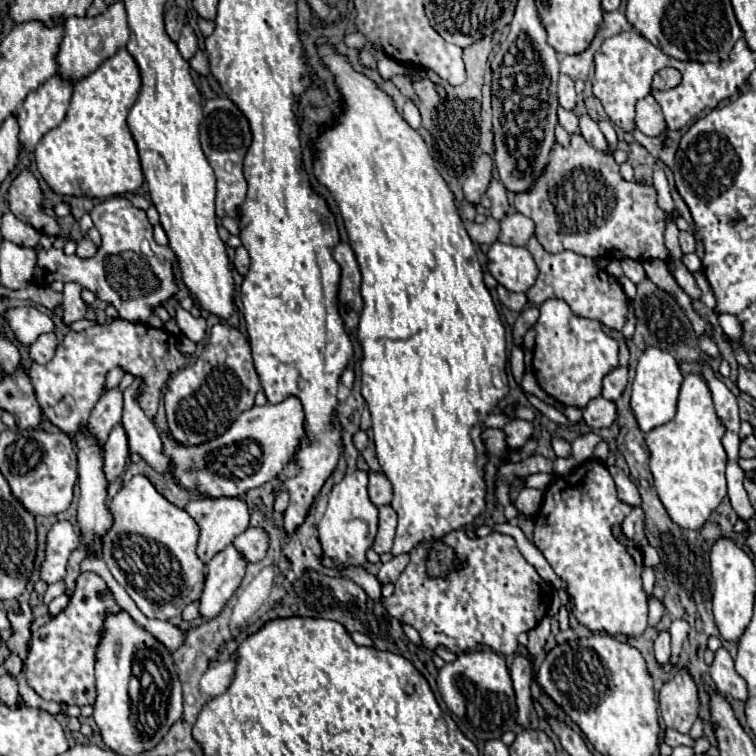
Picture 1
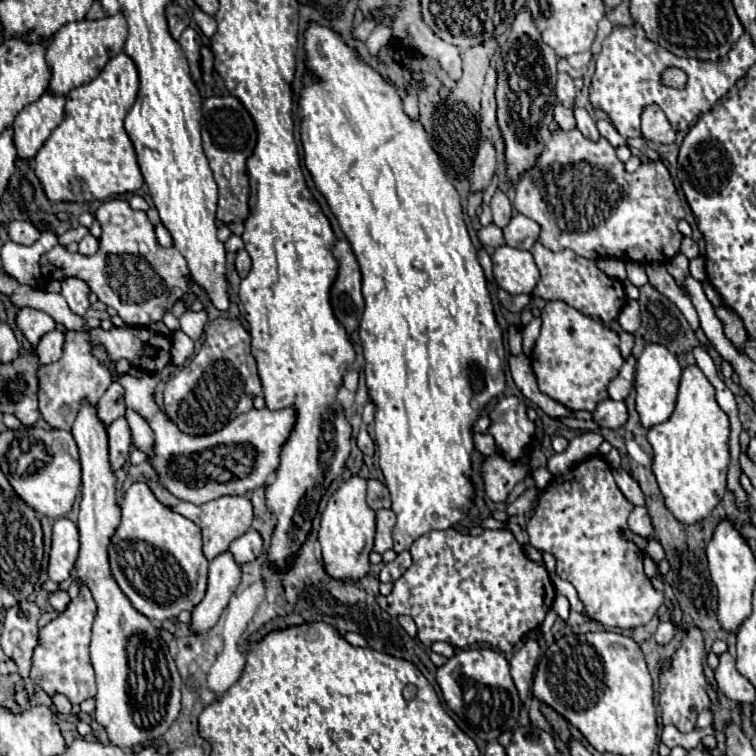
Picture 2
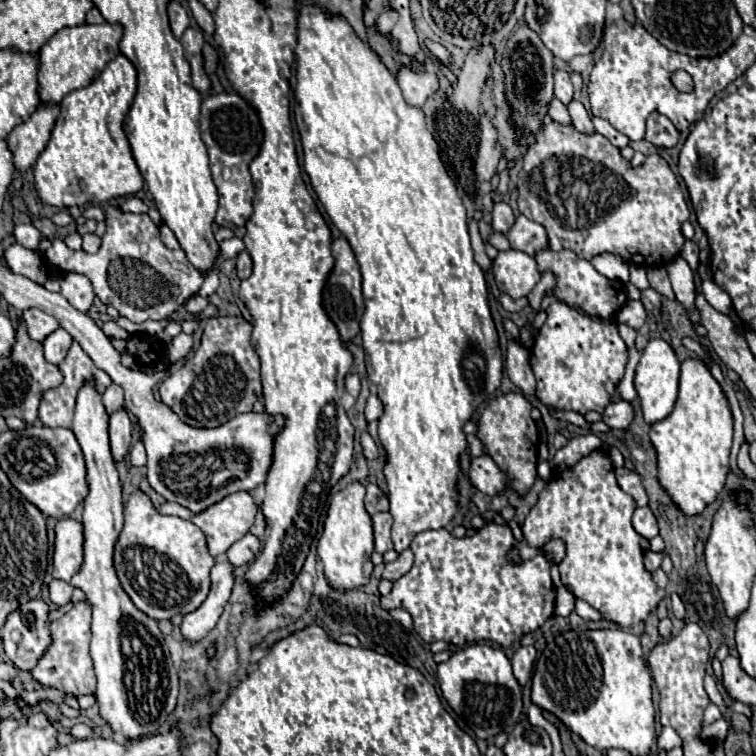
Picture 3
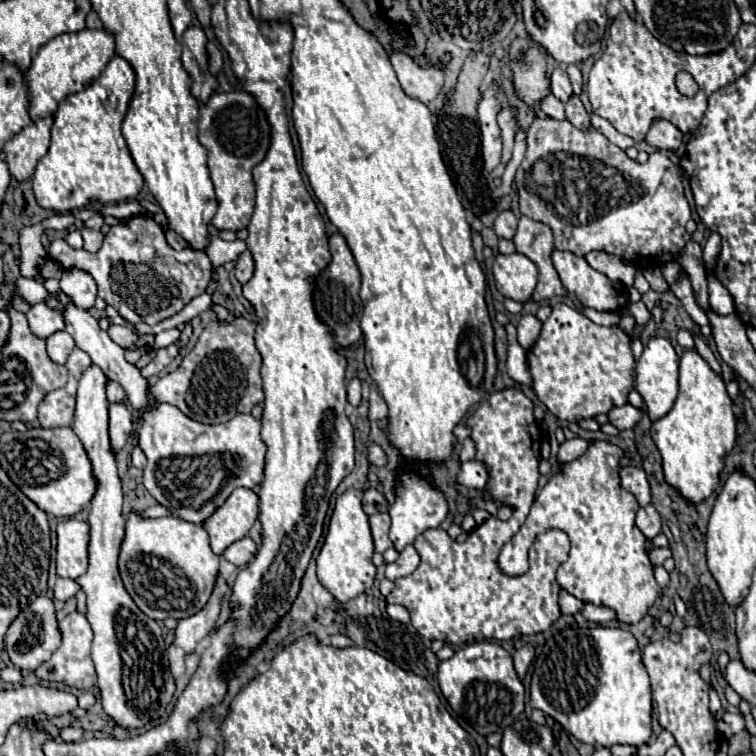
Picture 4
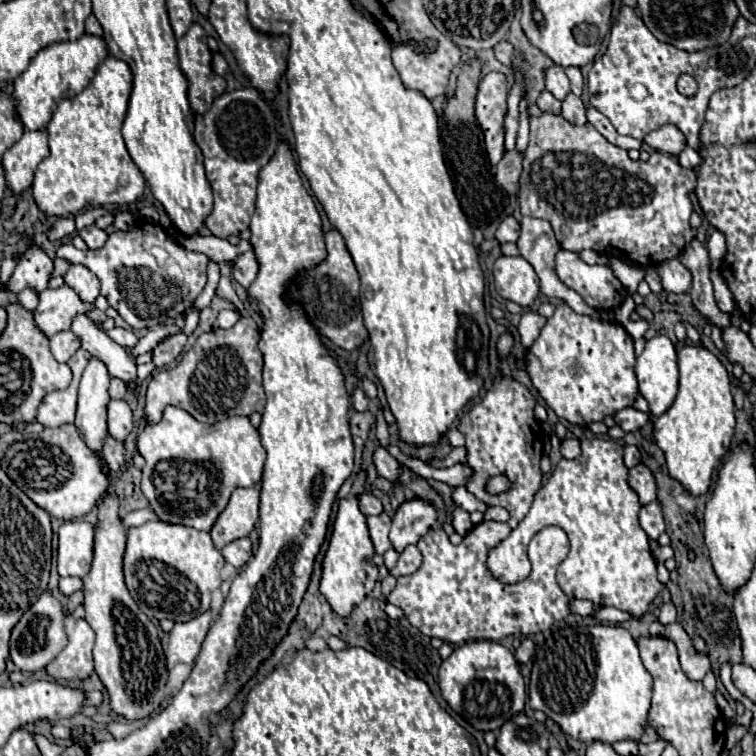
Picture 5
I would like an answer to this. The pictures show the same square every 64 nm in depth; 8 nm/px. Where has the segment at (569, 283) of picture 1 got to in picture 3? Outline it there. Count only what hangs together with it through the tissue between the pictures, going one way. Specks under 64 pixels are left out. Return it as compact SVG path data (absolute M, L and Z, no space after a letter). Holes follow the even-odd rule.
M550 248L542 250L540 254L536 254L536 262L540 272L554 272L556 274L556 290L552 292L554 296L558 296L560 300L564 300L570 306L578 306L580 310L584 310L590 316L600 316L600 318L612 318L620 312L620 308L626 304L628 294L626 294L626 286L620 280L608 280L606 276L602 276L600 272L594 270L594 266L584 260L578 258L572 250L560 250L554 252Z

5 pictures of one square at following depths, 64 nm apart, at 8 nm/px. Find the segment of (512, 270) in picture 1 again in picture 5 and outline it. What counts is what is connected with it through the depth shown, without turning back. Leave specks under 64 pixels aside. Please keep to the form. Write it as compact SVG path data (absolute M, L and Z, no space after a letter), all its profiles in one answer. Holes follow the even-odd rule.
M500 256L494 262L494 280L498 294L520 306L530 306L540 292L536 272L522 256Z

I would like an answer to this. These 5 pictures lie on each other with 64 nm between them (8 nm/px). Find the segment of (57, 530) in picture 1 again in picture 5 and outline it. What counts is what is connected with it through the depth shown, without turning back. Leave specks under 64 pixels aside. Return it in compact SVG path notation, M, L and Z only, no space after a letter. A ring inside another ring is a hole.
M84 520L64 522L58 530L58 572L60 576L84 578L94 558L96 528Z

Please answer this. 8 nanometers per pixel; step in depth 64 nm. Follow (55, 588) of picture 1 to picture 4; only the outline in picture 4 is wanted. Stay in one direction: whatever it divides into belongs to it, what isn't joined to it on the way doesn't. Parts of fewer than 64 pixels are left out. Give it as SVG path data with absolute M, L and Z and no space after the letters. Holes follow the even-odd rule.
M92 364L80 378L76 414L72 430L82 440L96 480L98 490L90 504L90 566L84 576L78 578L78 584L86 592L86 618L94 630L92 642L92 660L98 674L100 700L104 712L120 726L126 728L150 728L160 718L168 714L168 706L174 696L174 680L168 668L168 652L164 646L162 630L156 620L148 618L124 590L118 554L124 542L124 518L122 518L122 488L110 452L108 438L108 398L106 398L106 374Z

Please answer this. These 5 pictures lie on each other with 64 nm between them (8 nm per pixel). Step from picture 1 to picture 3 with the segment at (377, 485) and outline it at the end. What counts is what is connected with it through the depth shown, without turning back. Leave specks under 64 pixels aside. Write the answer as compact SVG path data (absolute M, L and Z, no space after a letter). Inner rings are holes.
M368 484L366 486L366 512L368 514L376 514L376 512L388 512L388 498L386 494L376 486L376 484Z

